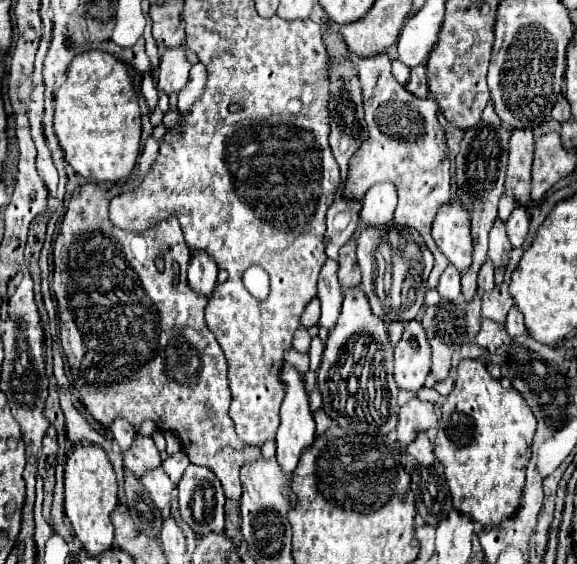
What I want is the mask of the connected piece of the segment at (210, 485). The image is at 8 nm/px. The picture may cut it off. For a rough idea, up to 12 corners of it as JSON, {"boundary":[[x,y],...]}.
{"boundary":[[206,467],[178,481],[180,515],[196,533],[224,531],[224,491]]}

